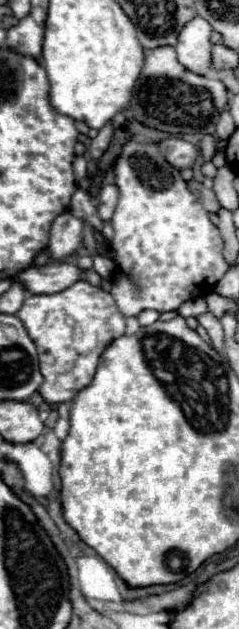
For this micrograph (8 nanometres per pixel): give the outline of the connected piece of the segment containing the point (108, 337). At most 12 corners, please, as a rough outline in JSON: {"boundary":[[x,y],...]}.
{"boundary":[[87,280],[27,296],[47,404],[69,402],[125,334],[113,296]]}

